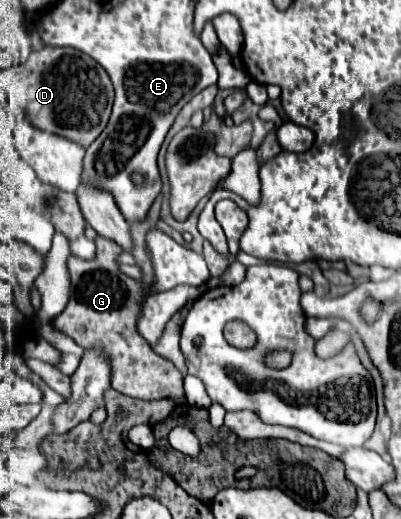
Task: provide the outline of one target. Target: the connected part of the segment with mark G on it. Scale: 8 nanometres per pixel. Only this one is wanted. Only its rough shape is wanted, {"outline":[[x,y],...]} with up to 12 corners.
{"outline":[[121,247],[67,259],[69,303],[52,324],[111,355],[115,391],[183,395],[183,377],[137,333],[149,293]]}

